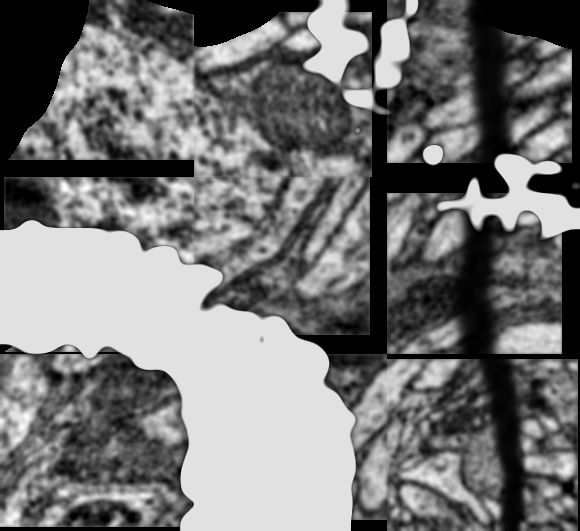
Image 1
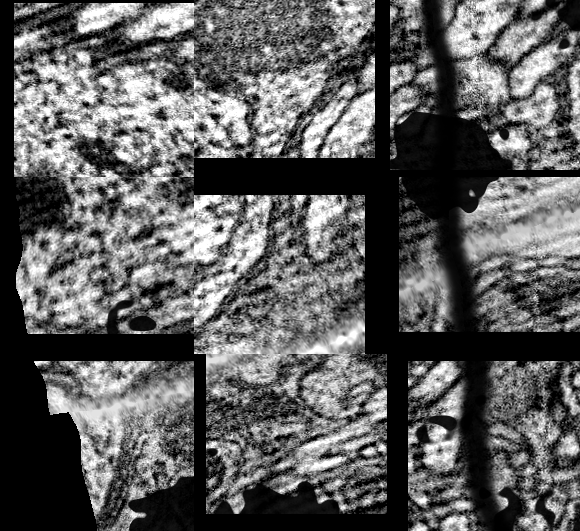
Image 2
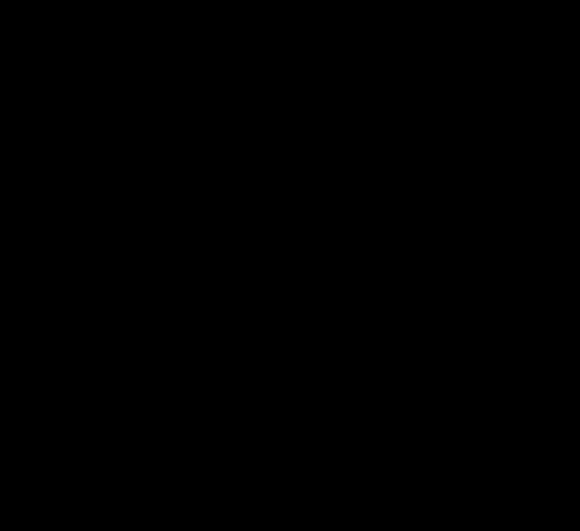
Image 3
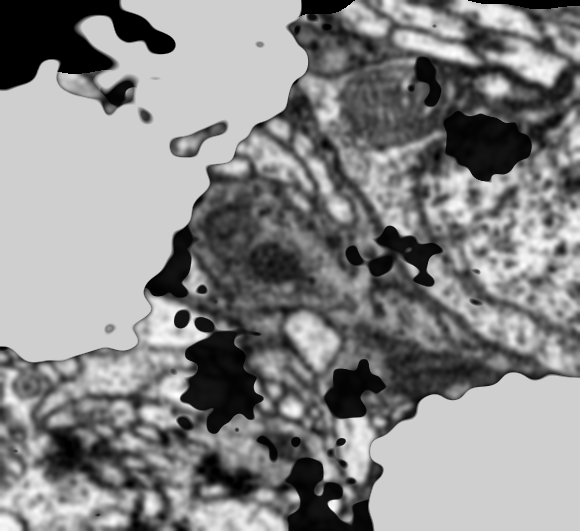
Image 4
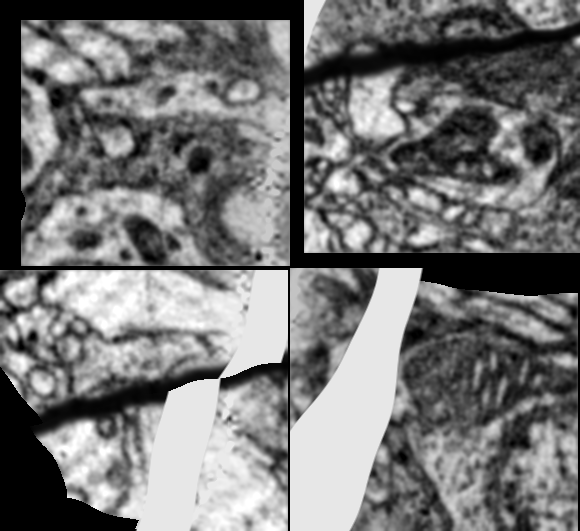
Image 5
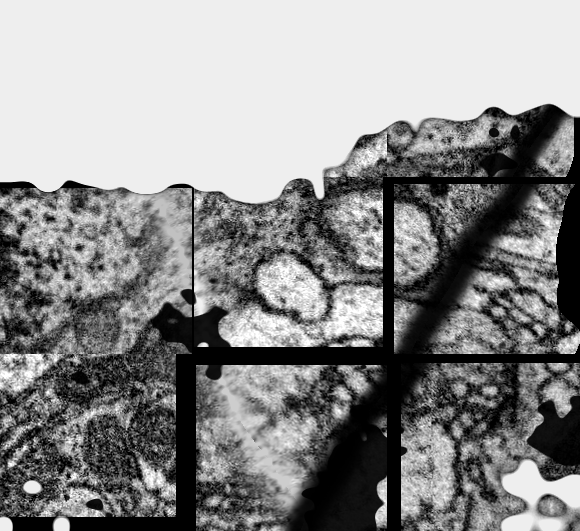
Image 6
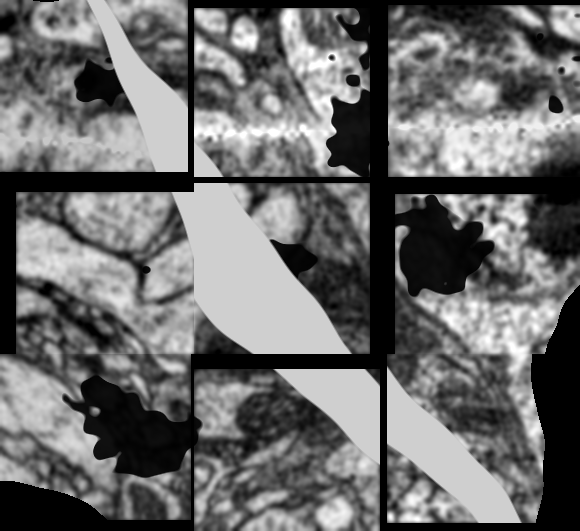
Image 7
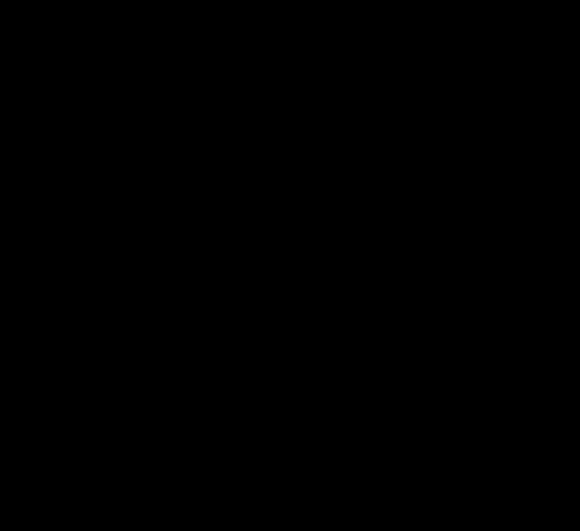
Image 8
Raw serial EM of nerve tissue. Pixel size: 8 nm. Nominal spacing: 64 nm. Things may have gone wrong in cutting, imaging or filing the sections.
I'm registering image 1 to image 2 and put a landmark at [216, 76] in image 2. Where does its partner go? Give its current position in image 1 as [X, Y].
[262, 148]

